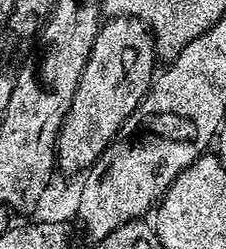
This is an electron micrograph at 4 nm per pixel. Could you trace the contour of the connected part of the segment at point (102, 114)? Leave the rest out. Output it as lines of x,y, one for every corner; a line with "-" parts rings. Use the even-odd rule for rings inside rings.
113,17
100,26
89,61
81,73
73,105
59,130
57,167
60,172
83,173
99,160
150,91
157,71
155,63
155,42
151,32
139,19

